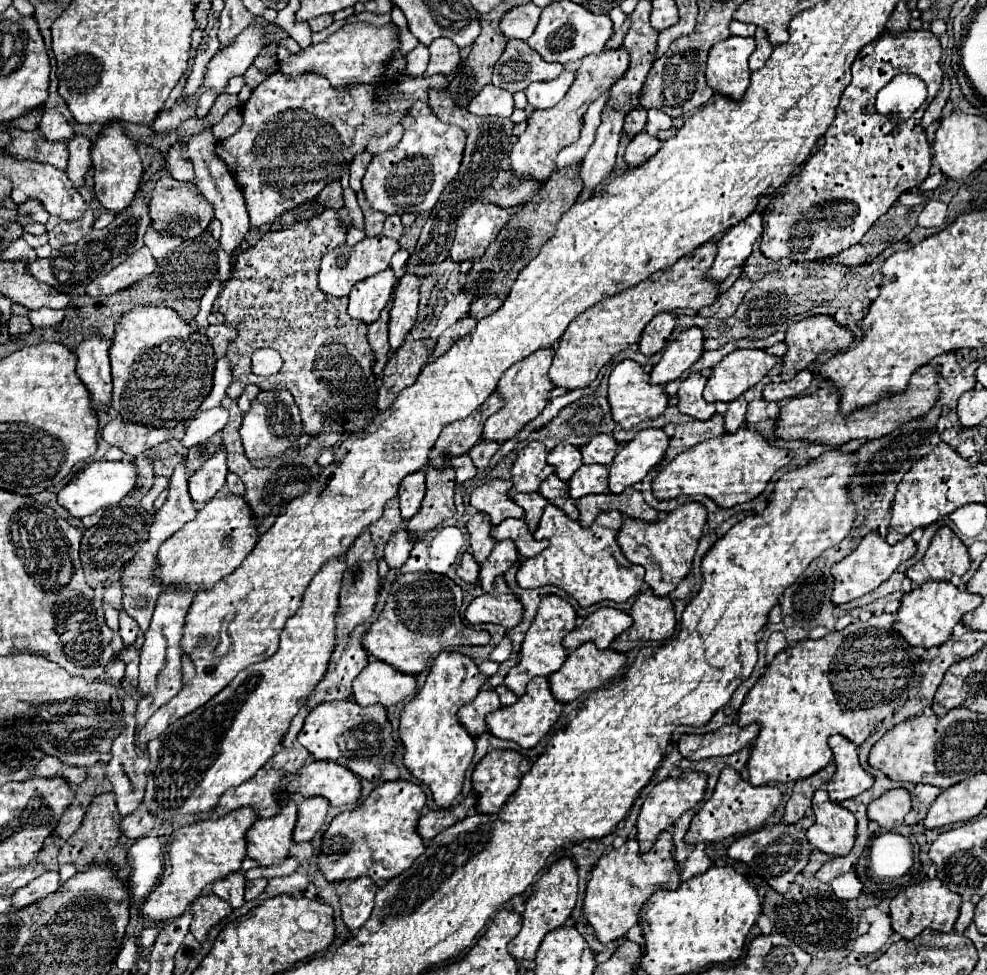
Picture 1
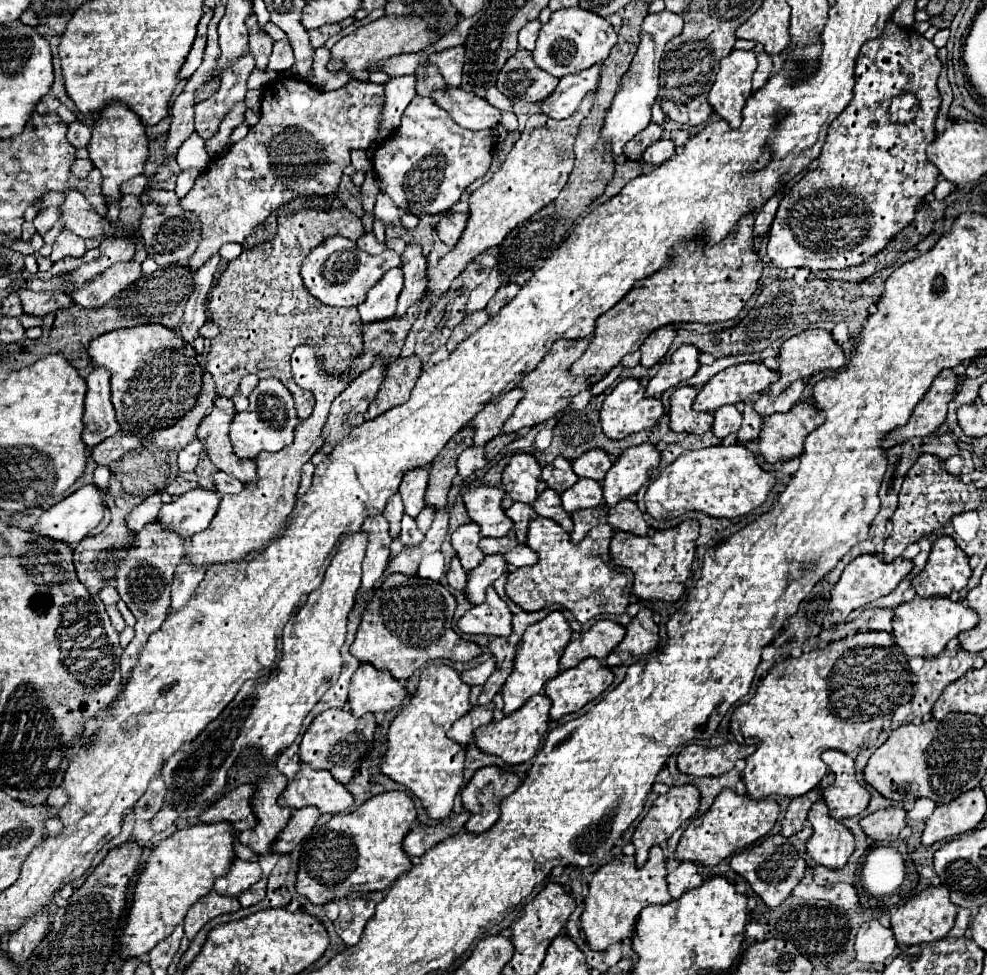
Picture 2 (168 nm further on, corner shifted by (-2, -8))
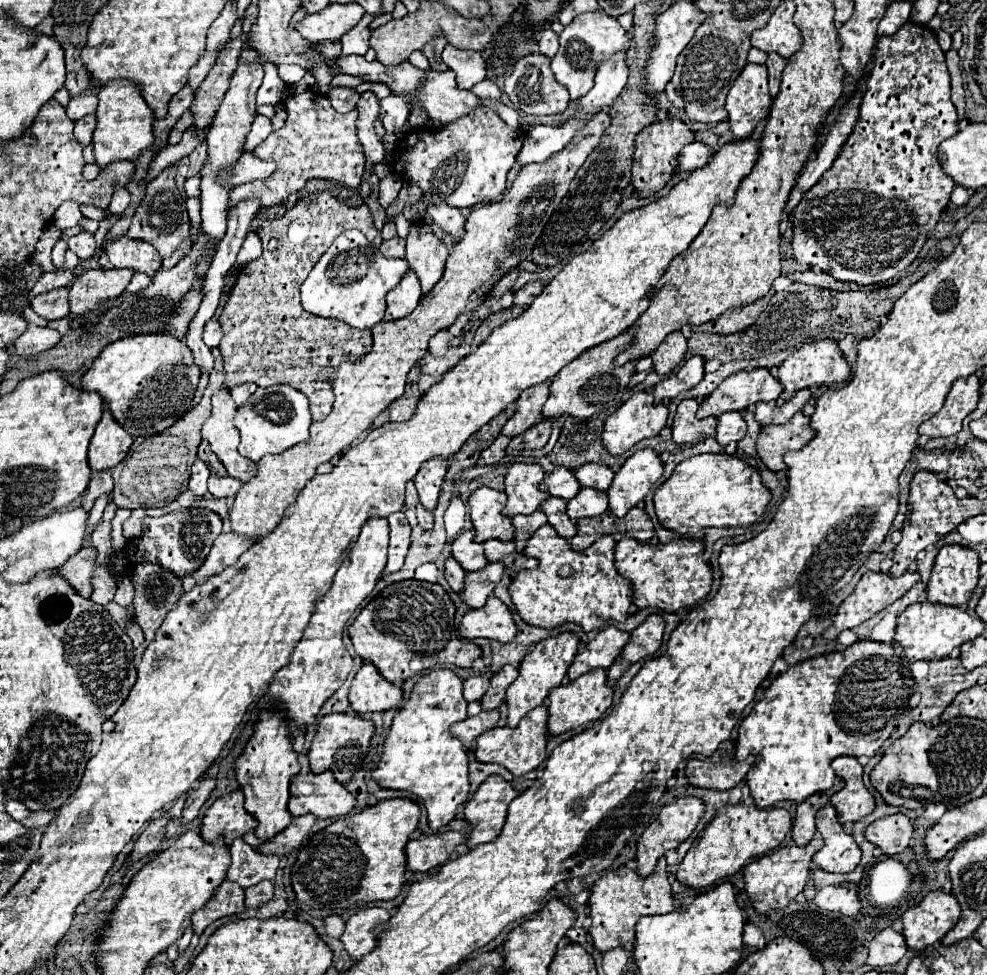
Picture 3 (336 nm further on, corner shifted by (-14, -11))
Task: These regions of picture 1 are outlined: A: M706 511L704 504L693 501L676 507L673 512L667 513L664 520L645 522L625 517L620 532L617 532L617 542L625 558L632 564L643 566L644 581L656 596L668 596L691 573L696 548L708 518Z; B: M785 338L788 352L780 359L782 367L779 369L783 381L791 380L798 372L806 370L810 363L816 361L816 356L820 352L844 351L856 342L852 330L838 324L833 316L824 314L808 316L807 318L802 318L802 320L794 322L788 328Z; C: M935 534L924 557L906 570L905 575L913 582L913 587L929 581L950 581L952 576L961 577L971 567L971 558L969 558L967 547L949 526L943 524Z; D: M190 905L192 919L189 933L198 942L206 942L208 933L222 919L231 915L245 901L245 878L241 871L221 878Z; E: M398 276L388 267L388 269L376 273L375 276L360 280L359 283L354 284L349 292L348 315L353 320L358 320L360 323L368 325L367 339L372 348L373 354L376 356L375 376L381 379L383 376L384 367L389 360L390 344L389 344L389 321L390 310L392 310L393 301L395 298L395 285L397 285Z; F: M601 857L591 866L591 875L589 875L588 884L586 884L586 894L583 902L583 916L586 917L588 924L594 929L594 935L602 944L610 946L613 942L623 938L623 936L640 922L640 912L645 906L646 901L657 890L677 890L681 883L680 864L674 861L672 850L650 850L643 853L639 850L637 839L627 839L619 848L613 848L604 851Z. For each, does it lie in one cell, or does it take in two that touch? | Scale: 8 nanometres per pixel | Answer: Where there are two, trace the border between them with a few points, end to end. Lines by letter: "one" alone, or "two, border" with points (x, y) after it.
A: one
B: one
C: one
D: two, border (209, 891), (223, 899), (232, 909)
E: two, border (393, 291), (377, 318), (368, 325)
F: one

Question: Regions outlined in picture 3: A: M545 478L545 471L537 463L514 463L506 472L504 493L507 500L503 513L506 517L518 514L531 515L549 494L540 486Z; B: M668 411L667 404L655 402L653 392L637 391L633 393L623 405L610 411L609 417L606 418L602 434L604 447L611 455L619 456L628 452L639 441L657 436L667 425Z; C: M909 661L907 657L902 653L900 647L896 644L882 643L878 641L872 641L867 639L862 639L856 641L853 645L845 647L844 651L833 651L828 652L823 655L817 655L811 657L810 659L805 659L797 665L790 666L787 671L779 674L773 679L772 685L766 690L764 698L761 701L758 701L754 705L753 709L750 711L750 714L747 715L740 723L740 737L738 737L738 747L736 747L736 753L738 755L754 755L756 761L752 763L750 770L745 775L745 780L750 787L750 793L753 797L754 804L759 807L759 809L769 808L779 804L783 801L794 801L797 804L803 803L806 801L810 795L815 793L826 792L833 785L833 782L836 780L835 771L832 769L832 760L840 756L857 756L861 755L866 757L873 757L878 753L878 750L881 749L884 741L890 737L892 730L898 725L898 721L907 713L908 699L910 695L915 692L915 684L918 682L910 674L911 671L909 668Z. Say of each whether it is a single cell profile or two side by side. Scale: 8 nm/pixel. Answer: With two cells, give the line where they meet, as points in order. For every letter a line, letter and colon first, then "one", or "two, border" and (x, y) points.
A: one
B: one
C: one

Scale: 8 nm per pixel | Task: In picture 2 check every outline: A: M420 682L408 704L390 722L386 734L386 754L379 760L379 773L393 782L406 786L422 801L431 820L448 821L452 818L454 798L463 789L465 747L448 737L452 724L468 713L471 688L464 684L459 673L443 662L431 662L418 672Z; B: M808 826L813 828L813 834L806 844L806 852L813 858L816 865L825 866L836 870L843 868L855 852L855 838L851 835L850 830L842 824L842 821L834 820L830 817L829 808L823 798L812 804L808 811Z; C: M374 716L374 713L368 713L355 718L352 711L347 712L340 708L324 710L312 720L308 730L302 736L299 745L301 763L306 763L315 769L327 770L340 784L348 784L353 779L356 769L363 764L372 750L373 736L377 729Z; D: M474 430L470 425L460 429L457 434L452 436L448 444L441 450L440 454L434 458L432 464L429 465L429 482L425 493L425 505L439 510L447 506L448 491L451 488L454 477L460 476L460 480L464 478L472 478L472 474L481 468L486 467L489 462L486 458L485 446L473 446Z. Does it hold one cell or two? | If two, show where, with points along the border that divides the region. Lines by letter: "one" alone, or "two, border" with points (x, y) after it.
A: one
B: one
C: one
D: two, border (472, 445), (467, 447), (457, 457), (457, 474)

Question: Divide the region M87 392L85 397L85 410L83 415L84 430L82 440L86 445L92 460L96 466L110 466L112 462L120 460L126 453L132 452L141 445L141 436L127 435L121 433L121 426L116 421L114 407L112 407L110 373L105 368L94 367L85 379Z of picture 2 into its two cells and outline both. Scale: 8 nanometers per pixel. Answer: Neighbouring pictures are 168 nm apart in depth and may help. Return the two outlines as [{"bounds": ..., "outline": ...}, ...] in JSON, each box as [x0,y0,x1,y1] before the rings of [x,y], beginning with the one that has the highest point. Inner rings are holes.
[{"bounds":[82,367,121,451],"outline":[[[94,367],[85,379],[87,392],[83,415],[82,440],[88,451],[104,440],[121,433],[112,407],[110,373],[105,368]]]},{"bounds":[89,433,141,467],"outline":[[[119,433],[91,448],[89,454],[91,454],[92,460],[96,463],[97,467],[109,467],[112,462],[120,460],[128,451],[132,452],[139,445],[141,445],[141,436],[124,436],[122,433]]]}]

